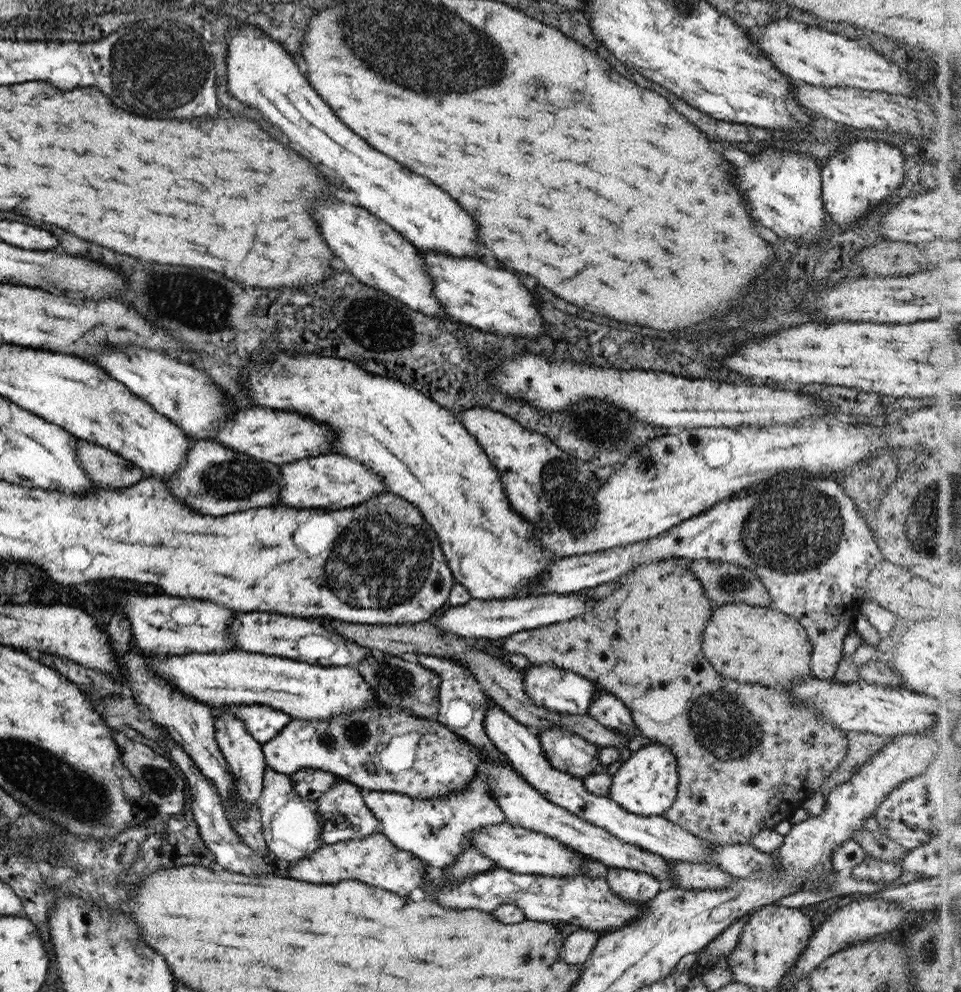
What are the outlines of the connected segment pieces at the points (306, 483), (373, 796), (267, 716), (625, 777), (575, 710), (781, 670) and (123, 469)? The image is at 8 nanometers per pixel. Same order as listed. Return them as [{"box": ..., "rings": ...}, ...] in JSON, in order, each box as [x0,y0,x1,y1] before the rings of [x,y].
[{"box":[275,452,385,509],"rings":[[[329,452],[281,464],[279,499],[275,505],[295,509],[345,509],[385,492],[385,486],[375,471],[352,458]]]},{"box":[360,772,504,869],"rings":[[[475,772],[474,776],[471,777],[470,783],[458,793],[449,793],[446,797],[435,797],[430,799],[418,799],[411,798],[402,794],[397,794],[394,792],[383,792],[383,791],[363,791],[360,788],[362,793],[363,804],[371,811],[371,814],[378,820],[380,826],[380,832],[382,832],[387,840],[399,850],[406,850],[414,855],[415,858],[426,862],[429,867],[443,869],[446,866],[452,866],[456,861],[456,858],[468,847],[472,842],[470,841],[470,834],[474,830],[479,830],[482,826],[487,826],[491,824],[497,824],[499,822],[504,822],[504,814],[501,812],[501,809],[496,805],[494,798],[490,795],[490,782],[488,778],[483,773]]]},{"box":[211,704,291,745],"rings":[[[223,704],[218,708],[211,708],[211,711],[214,717],[217,714],[230,714],[233,718],[238,718],[255,742],[261,745],[271,740],[291,719],[283,711],[258,704]]]},{"box":[607,741,677,816],"rings":[[[651,741],[615,769],[607,797],[631,814],[662,816],[676,797],[677,781],[675,757],[666,746]]]},{"box":[521,665,596,714],"rings":[[[531,665],[521,671],[523,690],[535,704],[567,714],[583,714],[594,697],[596,685],[577,673],[556,667],[555,665]]]},{"box":[701,602,811,690],"rings":[[[732,602],[714,606],[703,628],[701,650],[709,664],[733,681],[785,690],[811,675],[811,641],[799,622],[770,606]]]},{"box":[74,439,145,490],"rings":[[[75,439],[74,451],[79,466],[95,487],[119,490],[133,486],[145,478],[140,468],[109,449]]]}]

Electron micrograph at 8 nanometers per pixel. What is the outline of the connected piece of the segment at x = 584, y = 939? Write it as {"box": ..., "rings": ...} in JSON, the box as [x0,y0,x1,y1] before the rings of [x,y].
{"box":[559,928,601,964],"rings":[[[580,928],[572,933],[566,933],[566,939],[560,948],[559,960],[565,963],[582,964],[588,959],[591,949],[601,933]]]}

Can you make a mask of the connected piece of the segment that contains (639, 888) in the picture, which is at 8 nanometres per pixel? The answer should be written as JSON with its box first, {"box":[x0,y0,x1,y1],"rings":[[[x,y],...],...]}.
{"box":[603,868,661,903],"rings":[[[611,868],[603,876],[612,893],[624,901],[645,903],[661,889],[661,884],[650,874],[629,869]]]}

